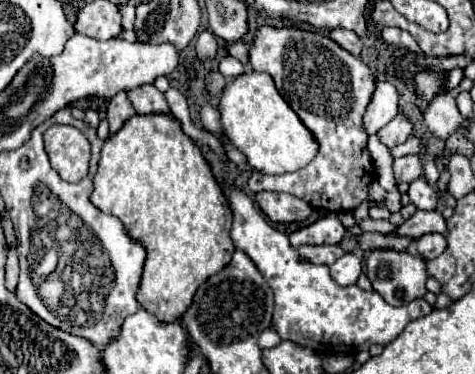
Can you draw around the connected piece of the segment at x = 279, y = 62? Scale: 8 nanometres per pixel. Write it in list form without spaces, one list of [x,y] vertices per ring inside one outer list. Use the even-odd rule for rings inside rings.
[[[287,26],[257,28],[249,48],[249,66],[255,72],[271,74],[279,94],[319,142],[319,154],[305,168],[281,176],[253,172],[249,188],[253,192],[289,192],[313,208],[333,212],[357,208],[367,198],[369,184],[375,178],[375,168],[371,168],[373,162],[367,152],[367,134],[361,126],[361,118],[375,90],[375,78],[369,66],[325,34]]]

